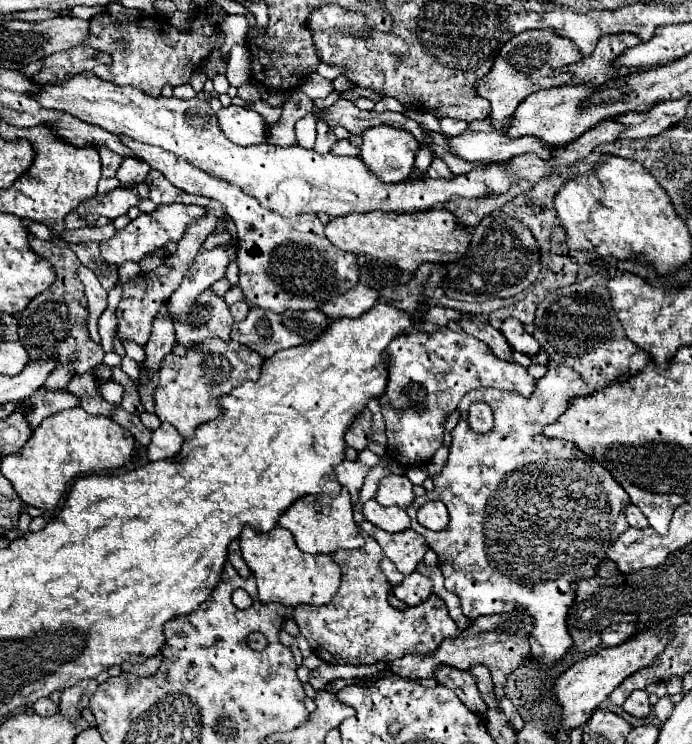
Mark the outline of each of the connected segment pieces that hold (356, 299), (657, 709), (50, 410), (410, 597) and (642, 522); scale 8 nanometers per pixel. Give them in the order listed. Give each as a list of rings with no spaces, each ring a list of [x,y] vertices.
[[[356,284],[352,290],[346,290],[344,294],[324,304],[320,310],[332,318],[344,318],[344,316],[358,318],[364,312],[368,312],[376,304],[376,300],[378,300],[378,292],[374,288]]]
[[[664,696],[664,698],[660,698],[658,704],[654,706],[654,716],[656,716],[658,722],[664,724],[664,722],[668,720],[668,716],[672,714],[672,710],[674,710],[674,706],[672,706],[672,702],[670,702],[670,696]]]
[[[38,388],[22,404],[24,404],[24,416],[28,420],[28,426],[36,428],[44,418],[52,416],[56,410],[66,410],[66,408],[80,406],[80,400],[74,394],[70,394],[68,390]]]
[[[412,572],[404,578],[400,586],[392,588],[392,594],[406,606],[418,606],[432,594],[432,580],[418,572]]]
[[[630,504],[630,506],[624,510],[624,514],[626,514],[626,520],[628,520],[630,526],[634,526],[634,528],[648,528],[648,522],[646,522],[644,514],[642,514],[640,508],[636,508],[634,504]]]

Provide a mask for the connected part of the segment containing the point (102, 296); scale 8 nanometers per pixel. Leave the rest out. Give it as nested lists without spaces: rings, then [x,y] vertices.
[[[86,266],[80,268],[80,280],[86,286],[86,298],[88,298],[88,332],[90,332],[90,338],[94,338],[94,342],[100,342],[98,318],[108,306],[108,292],[100,286],[96,274]]]

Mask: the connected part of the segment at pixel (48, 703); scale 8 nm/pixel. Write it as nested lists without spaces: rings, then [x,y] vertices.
[[[40,698],[32,704],[32,710],[40,716],[52,716],[58,712],[58,704],[54,704],[50,698]]]

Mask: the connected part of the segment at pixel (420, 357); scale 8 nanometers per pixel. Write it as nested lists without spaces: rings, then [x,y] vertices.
[[[440,328],[432,334],[410,330],[402,336],[396,336],[388,344],[384,358],[388,360],[388,384],[384,396],[380,396],[380,408],[388,436],[386,456],[402,466],[420,466],[432,458],[432,454],[442,446],[446,418],[456,410],[466,392],[480,386],[494,386],[500,390],[516,390],[522,396],[530,396],[534,388],[534,378],[524,368],[492,356],[492,352],[488,352],[488,346],[474,336],[468,336],[466,332],[452,332],[448,328]]]

